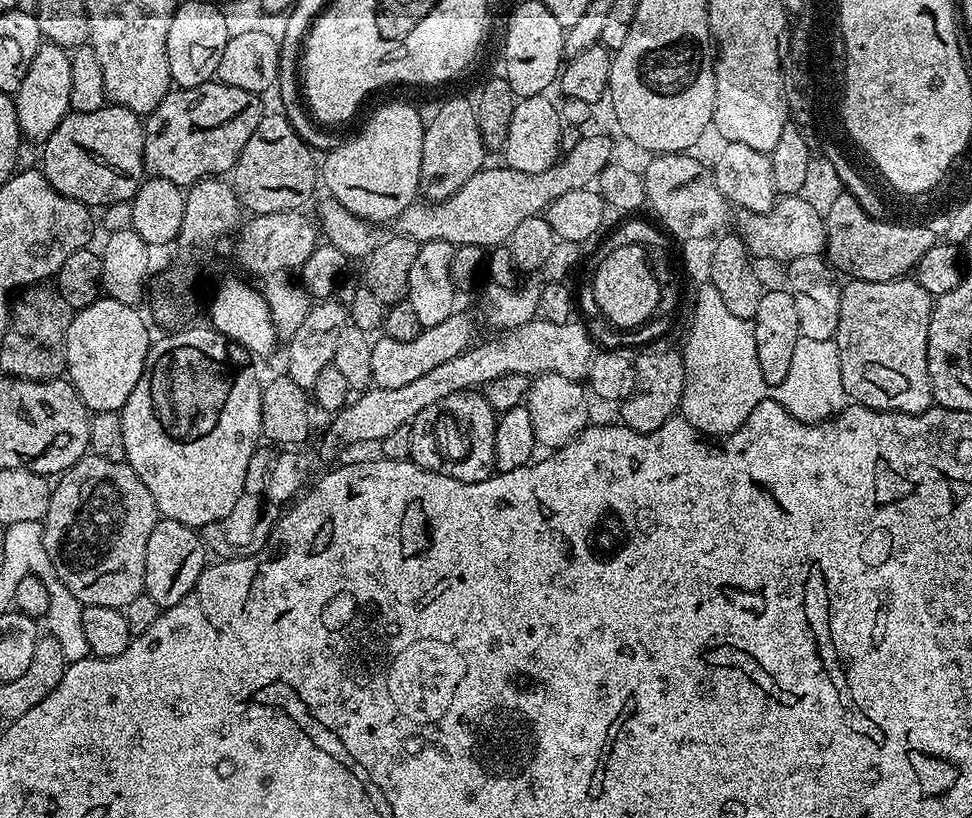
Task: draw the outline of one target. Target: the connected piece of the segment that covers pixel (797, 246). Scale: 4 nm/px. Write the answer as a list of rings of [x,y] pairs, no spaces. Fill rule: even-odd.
[[[802,195],[777,199],[766,213],[741,211],[739,235],[753,257],[787,262],[803,256],[820,256],[825,251],[824,222],[821,213]]]

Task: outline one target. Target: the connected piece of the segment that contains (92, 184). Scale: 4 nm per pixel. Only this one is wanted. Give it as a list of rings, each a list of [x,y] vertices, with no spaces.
[[[103,106],[92,113],[72,112],[65,116],[58,130],[43,141],[42,148],[42,171],[52,189],[87,204],[92,210],[131,201],[146,179],[144,126],[141,117],[125,108]]]

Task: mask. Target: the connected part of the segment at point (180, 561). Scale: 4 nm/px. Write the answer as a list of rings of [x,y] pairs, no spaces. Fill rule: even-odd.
[[[157,519],[154,530],[150,530],[150,539],[146,542],[146,578],[144,590],[146,595],[158,602],[160,609],[169,608],[186,594],[198,582],[206,567],[206,547],[201,539],[201,533],[195,528],[188,528],[182,522]]]

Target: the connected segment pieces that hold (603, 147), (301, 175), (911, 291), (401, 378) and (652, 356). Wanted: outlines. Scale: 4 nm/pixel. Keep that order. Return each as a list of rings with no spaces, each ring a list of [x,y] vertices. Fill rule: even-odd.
[[[584,134],[581,135],[578,146],[574,146],[574,150],[563,153],[555,163],[539,174],[526,174],[524,171],[516,171],[507,166],[499,166],[500,168],[486,166],[471,175],[466,180],[465,186],[459,188],[450,198],[443,201],[417,202],[407,207],[396,221],[397,231],[419,244],[426,241],[446,241],[457,247],[478,245],[485,250],[499,247],[507,243],[515,226],[528,217],[543,213],[558,196],[567,194],[570,190],[592,188],[599,181],[602,170],[607,164],[613,163],[613,160],[612,144],[606,137]]]
[[[283,114],[261,115],[258,130],[242,146],[238,162],[230,173],[230,183],[241,209],[261,216],[275,212],[294,212],[303,209],[304,203],[318,188],[318,160],[309,146],[295,133]]]
[[[914,278],[887,280],[886,282],[866,282],[865,280],[849,279],[840,290],[840,309],[838,310],[838,330],[834,337],[838,346],[838,362],[842,362],[842,386],[848,391],[855,403],[876,408],[879,412],[909,412],[915,416],[933,407],[932,387],[928,373],[928,335],[930,334],[930,318],[934,298]]]
[[[454,314],[446,318],[446,322],[438,322],[438,326],[421,330],[418,338],[410,342],[394,342],[394,338],[384,336],[377,339],[370,354],[370,370],[372,384],[378,388],[394,388],[407,386],[417,381],[422,374],[429,373],[434,366],[447,362],[466,351],[473,343],[472,320],[468,316]]]
[[[654,346],[635,355],[631,390],[621,401],[621,421],[625,427],[640,433],[653,432],[671,419],[679,409],[685,384],[683,355],[679,349]]]

